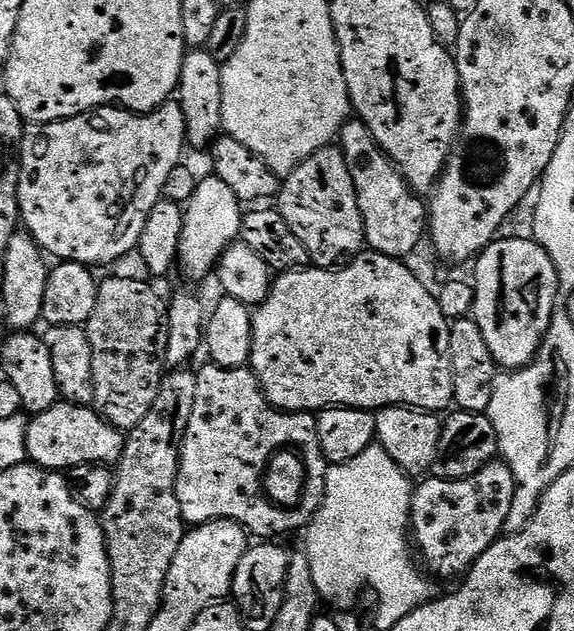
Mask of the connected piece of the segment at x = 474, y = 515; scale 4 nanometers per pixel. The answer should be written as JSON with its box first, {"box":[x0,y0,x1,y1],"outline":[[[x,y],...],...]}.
{"box":[409,460,515,579],"outline":[[[496,460],[485,468],[481,468],[481,472],[477,472],[465,480],[445,480],[444,478],[427,476],[420,482],[423,483],[420,486],[418,483],[411,495],[411,524],[409,530],[413,535],[414,549],[417,551],[418,557],[419,554],[423,557],[424,563],[422,562],[422,565],[436,579],[438,579],[437,577],[456,577],[455,579],[458,579],[460,576],[466,575],[474,562],[504,533],[509,508],[513,504],[515,477],[506,461]]]}

